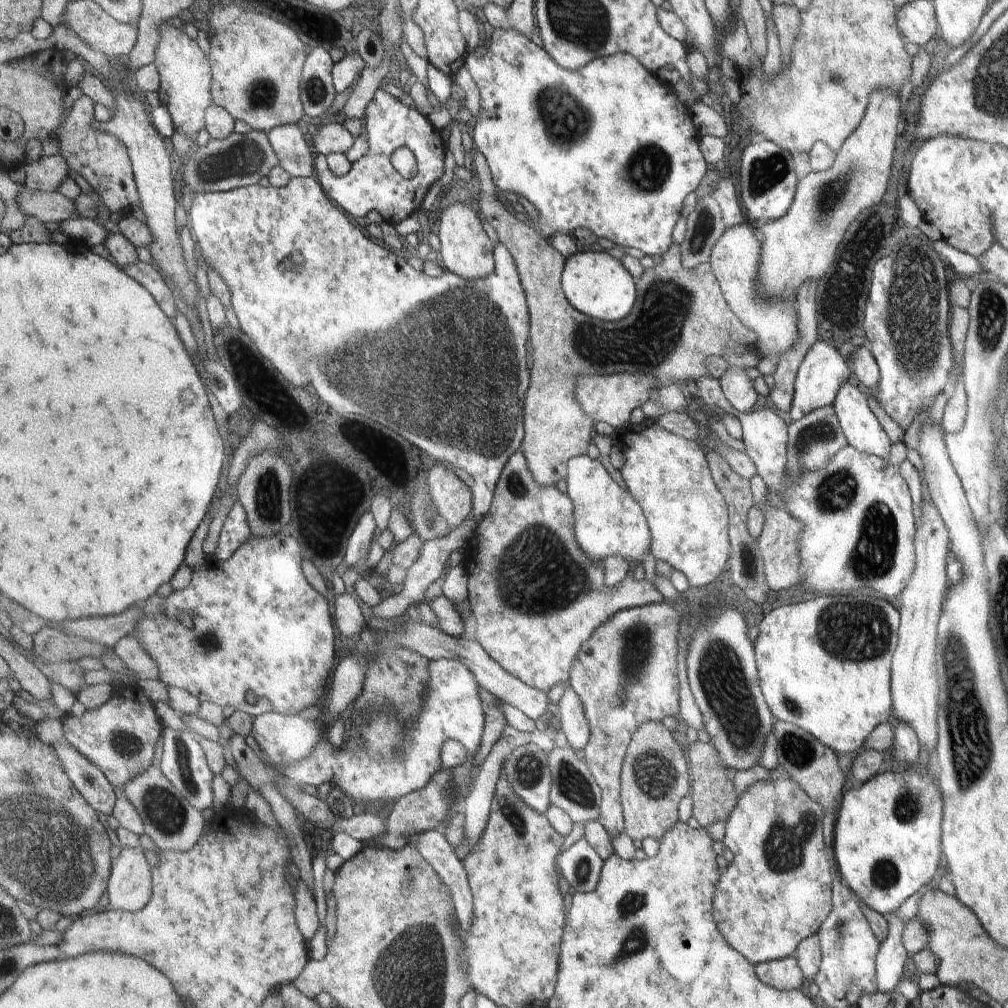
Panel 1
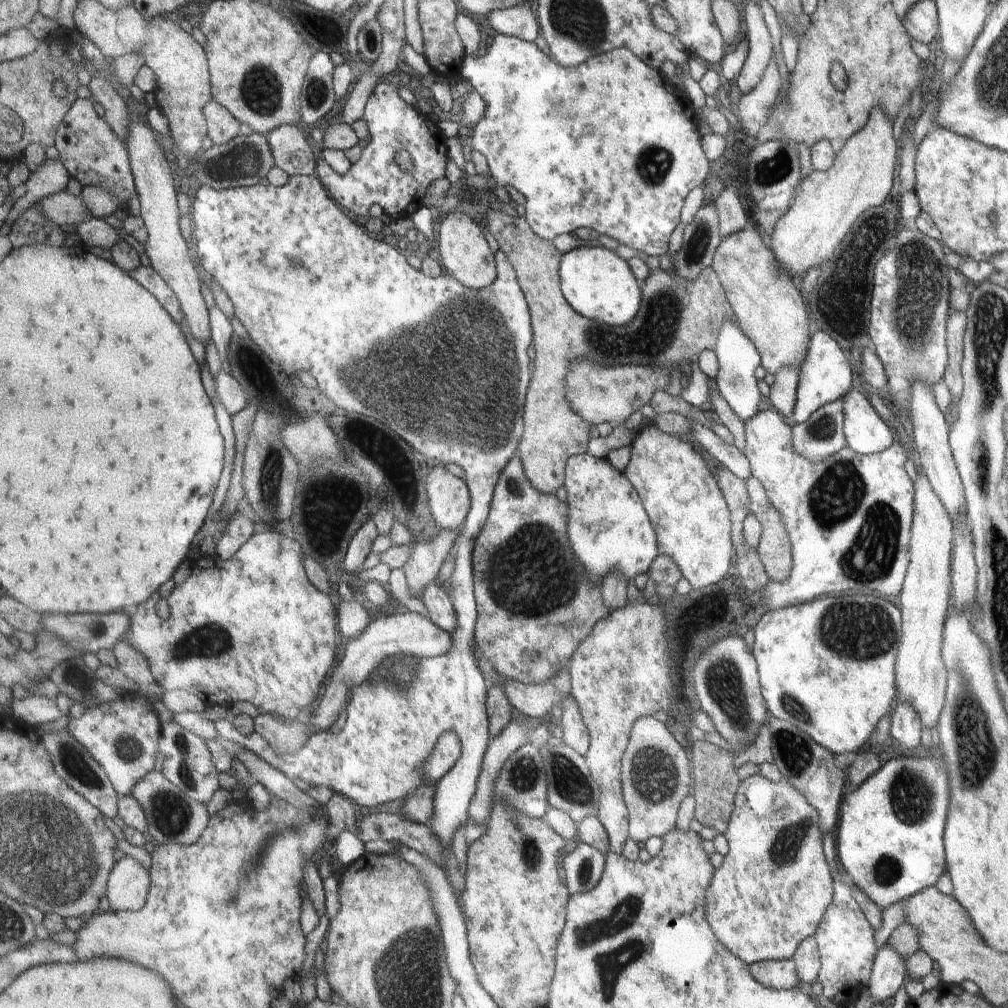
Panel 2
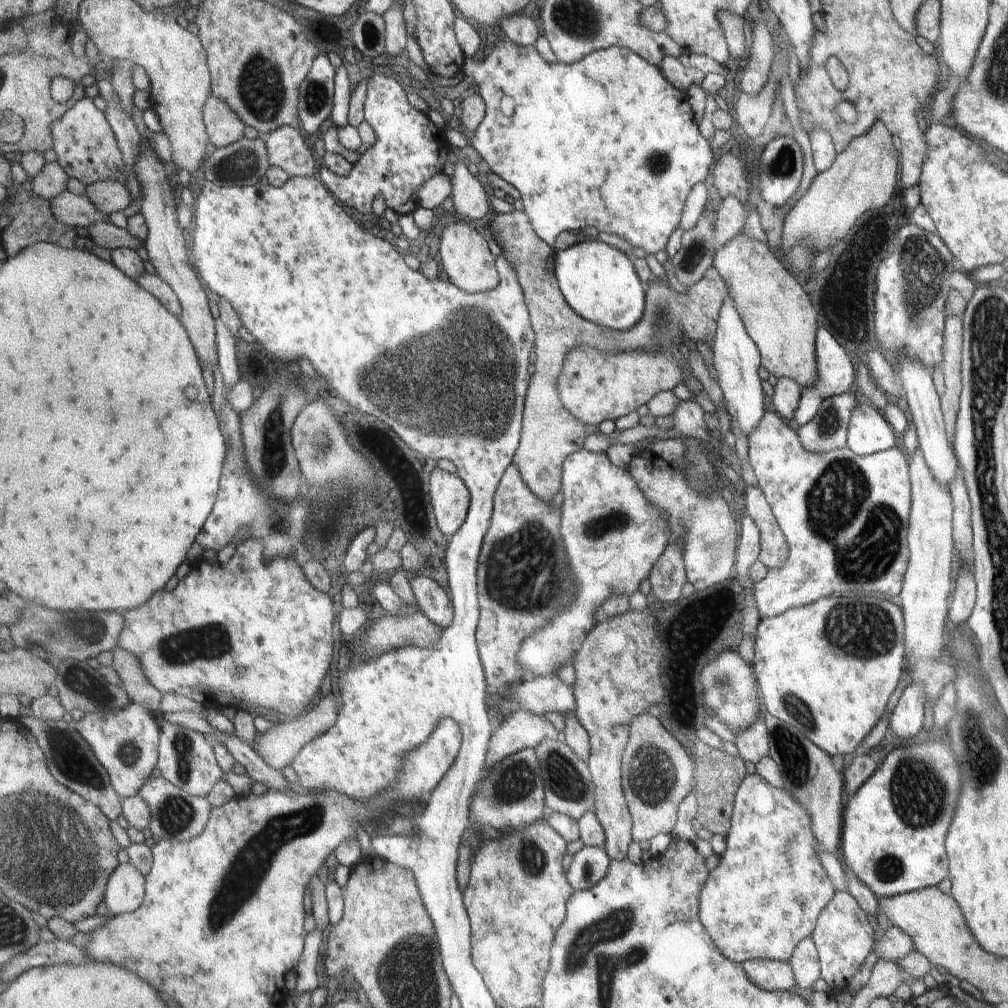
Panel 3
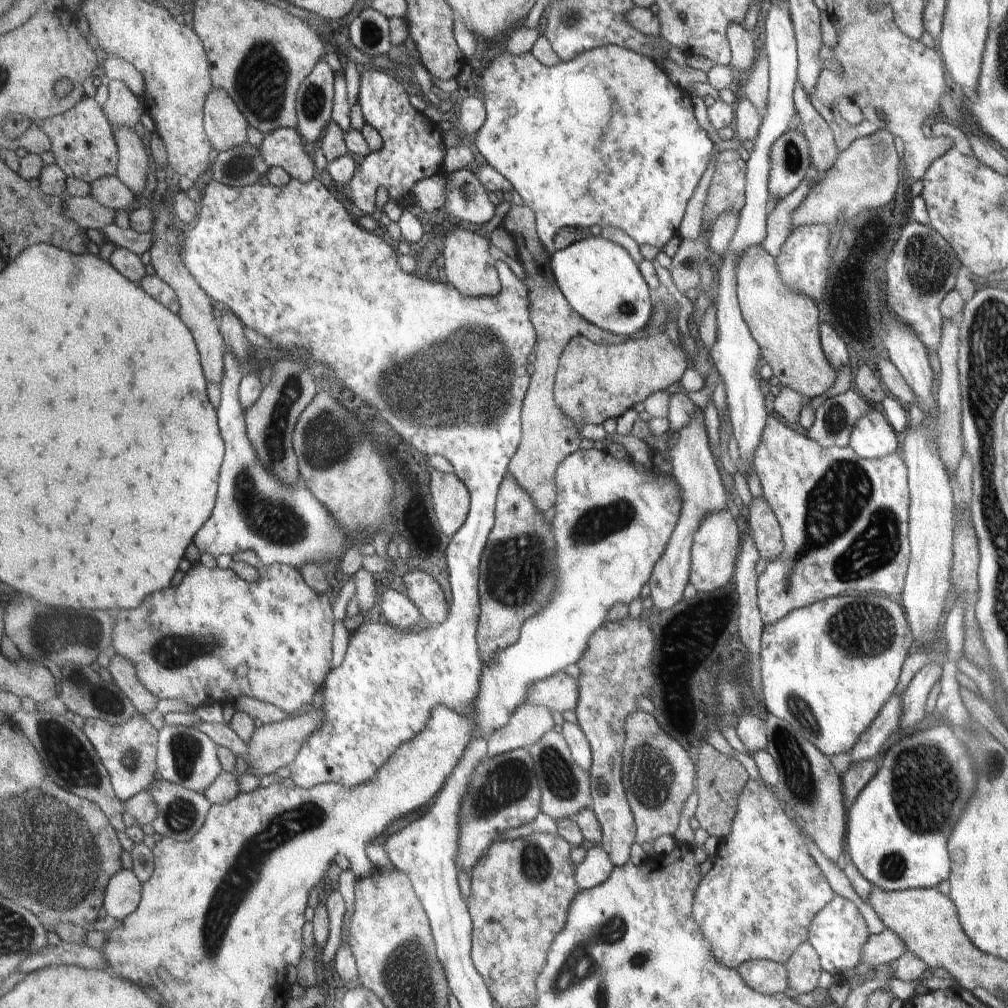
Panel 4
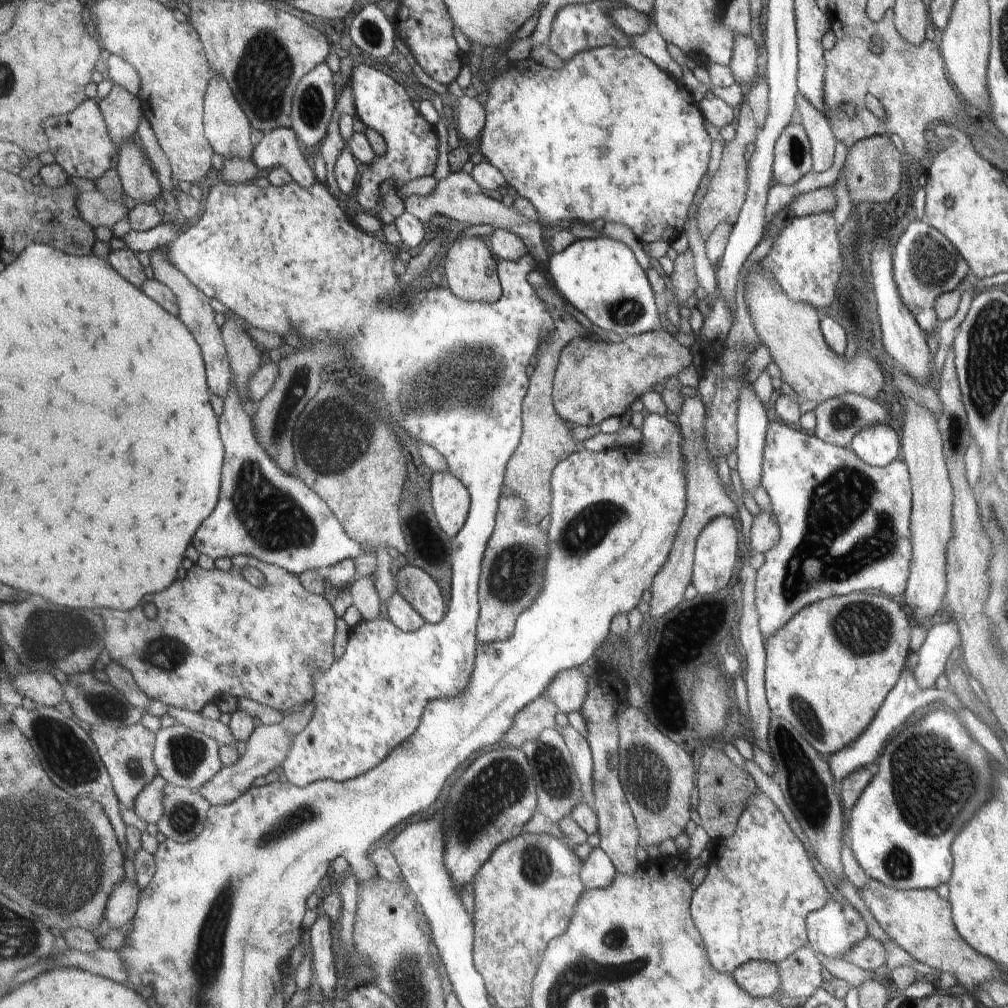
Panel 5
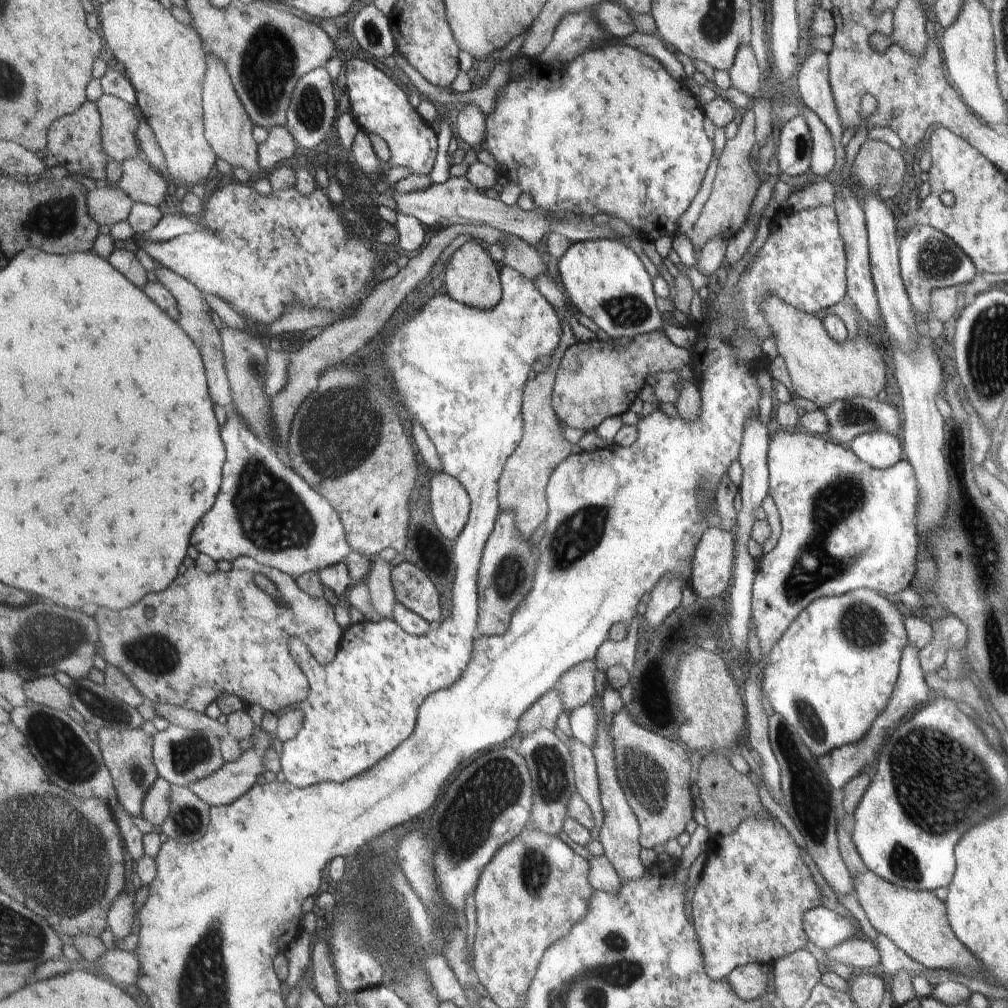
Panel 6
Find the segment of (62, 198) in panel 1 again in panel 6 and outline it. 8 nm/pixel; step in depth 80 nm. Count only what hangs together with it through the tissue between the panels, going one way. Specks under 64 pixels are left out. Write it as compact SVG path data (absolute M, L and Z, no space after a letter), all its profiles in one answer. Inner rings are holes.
M99 184L87 195L89 216L97 224L110 227L130 217L134 200L121 188L111 188Z

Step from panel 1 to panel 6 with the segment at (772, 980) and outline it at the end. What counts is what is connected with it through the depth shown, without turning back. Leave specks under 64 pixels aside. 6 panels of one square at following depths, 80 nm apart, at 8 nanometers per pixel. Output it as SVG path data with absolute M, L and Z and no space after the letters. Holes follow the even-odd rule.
M747 963L734 968L725 979L736 995L746 1001L752 1001L759 999L768 990L767 984L771 980L771 975L768 965Z

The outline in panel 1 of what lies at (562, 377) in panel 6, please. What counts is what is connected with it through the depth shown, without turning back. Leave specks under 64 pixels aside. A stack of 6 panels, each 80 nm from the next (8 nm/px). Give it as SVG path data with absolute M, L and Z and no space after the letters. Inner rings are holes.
M581 374L575 386L575 398L594 422L605 422L615 430L625 430L631 424L632 413L649 400L649 388L655 388L650 375Z

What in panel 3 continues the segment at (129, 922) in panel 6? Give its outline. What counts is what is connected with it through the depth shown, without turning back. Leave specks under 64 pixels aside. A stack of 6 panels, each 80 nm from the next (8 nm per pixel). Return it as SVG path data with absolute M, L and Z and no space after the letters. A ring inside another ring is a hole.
M121 863L110 876L104 902L109 915L138 911L146 898L146 876L131 863Z

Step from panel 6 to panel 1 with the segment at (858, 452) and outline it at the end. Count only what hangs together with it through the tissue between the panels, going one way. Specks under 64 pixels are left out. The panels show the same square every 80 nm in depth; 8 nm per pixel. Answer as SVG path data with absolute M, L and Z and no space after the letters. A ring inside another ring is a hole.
M841 383L830 405L847 445L859 452L886 458L891 442L856 387Z

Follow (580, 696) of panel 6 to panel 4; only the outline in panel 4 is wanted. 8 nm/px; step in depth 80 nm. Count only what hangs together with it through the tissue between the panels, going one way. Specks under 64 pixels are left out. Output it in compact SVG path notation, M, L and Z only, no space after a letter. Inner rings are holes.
M564 671L555 673L531 685L526 702L550 708L551 711L557 710L561 714L576 711L579 704L578 680Z

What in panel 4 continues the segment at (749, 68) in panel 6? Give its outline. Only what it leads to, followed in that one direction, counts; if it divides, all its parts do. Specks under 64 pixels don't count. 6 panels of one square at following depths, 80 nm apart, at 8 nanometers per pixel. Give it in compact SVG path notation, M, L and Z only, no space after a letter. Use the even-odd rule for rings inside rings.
M729 23L726 26L726 39L730 47L730 68L738 70L742 77L756 57L753 38L754 35L740 24Z

